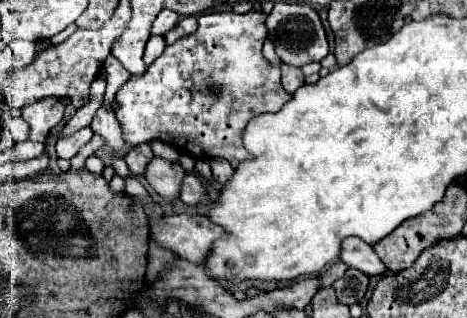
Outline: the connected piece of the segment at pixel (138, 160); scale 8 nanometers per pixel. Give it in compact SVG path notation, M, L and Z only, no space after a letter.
M149 144L135 146L135 148L131 148L131 150L125 154L125 162L127 162L129 170L131 170L135 176L143 176L143 174L145 174L145 166L149 164L151 158L153 158L153 152L151 152L151 146L149 146Z

